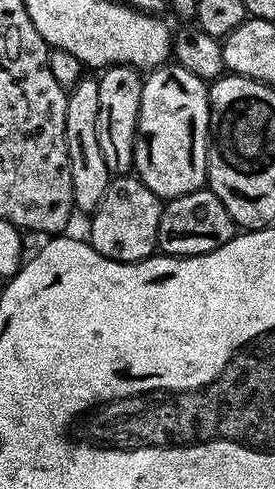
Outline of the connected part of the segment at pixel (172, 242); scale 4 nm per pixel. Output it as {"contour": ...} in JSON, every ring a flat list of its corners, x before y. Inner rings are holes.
{"contour":[[202,187,187,195,170,197,164,202,159,219,157,249,170,257,207,255,223,247,223,243,227,243,234,235,234,223,223,203,219,203,219,195,215,195,208,187]]}

